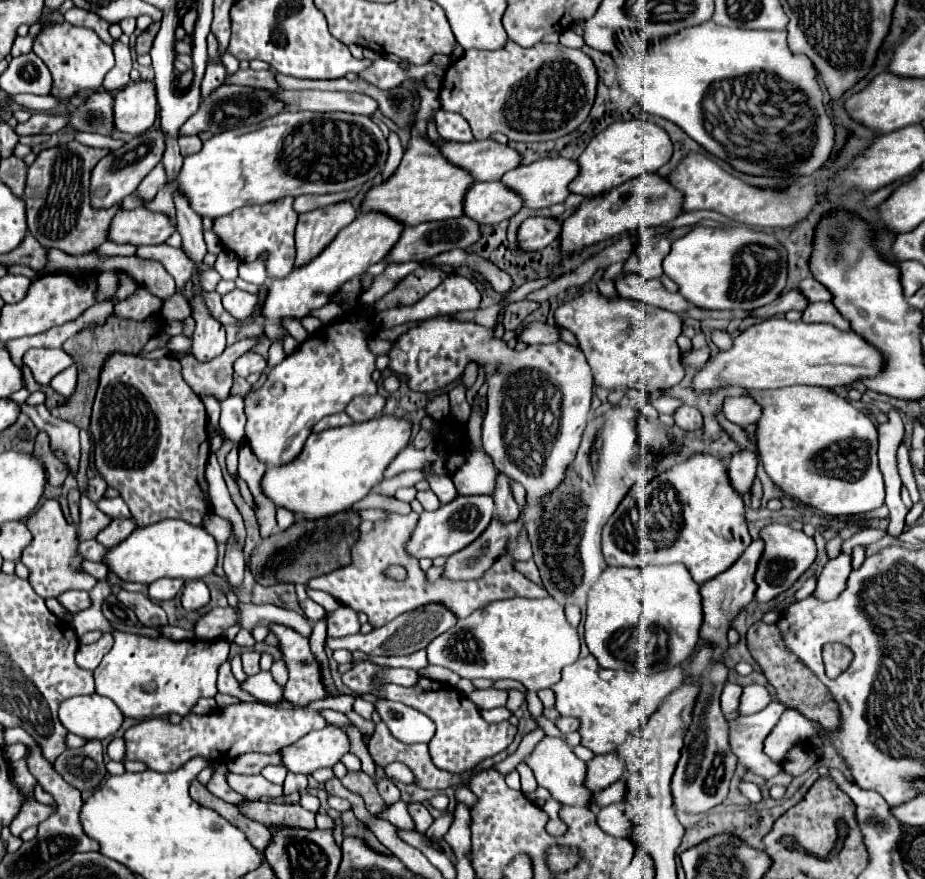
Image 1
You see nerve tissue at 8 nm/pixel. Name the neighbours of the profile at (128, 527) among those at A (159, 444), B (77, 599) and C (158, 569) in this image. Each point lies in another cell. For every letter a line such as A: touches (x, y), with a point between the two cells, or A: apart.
A: touches (135, 521)
B: apart
C: touches (124, 539)

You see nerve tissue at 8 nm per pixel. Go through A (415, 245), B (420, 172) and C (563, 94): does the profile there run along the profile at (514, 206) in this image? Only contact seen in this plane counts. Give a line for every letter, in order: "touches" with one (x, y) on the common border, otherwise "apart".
A: touches (473, 219)
B: touches (464, 198)
C: apart

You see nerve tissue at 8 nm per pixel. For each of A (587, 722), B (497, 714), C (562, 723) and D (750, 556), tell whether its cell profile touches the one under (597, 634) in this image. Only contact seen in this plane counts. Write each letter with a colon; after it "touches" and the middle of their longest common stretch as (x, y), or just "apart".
A: touches (630, 671)
B: apart
C: apart
D: touches (702, 619)

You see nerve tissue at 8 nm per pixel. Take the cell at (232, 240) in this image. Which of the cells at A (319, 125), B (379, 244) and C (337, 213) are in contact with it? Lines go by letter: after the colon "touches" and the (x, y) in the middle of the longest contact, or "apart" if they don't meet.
A: touches (255, 204)
B: touches (283, 277)
C: touches (294, 241)

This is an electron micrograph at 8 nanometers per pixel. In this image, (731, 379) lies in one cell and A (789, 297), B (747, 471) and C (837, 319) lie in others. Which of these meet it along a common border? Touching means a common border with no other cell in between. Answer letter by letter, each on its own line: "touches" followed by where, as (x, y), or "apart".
A: touches (771, 317)
B: apart
C: touches (827, 323)

